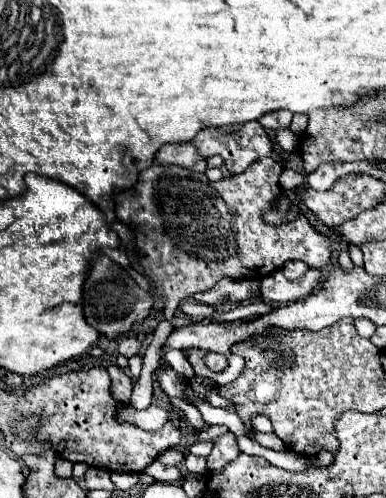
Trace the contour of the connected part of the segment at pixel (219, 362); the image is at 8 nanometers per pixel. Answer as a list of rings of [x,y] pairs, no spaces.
[[[211,352],[211,354],[205,356],[205,364],[207,364],[211,370],[221,372],[221,370],[227,368],[227,358],[225,358],[223,354],[215,354],[215,352]]]

